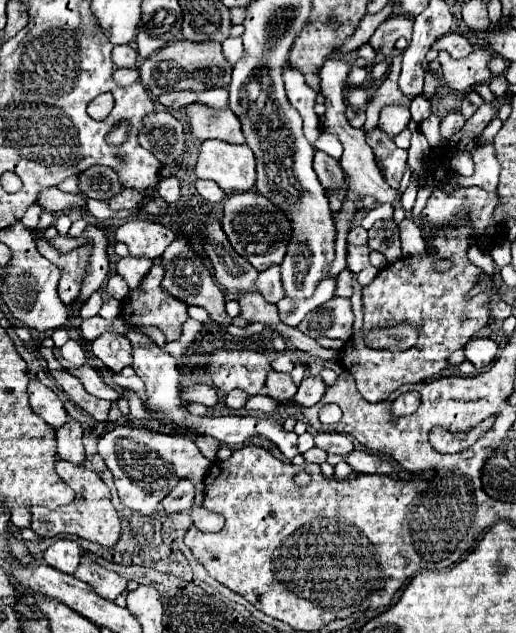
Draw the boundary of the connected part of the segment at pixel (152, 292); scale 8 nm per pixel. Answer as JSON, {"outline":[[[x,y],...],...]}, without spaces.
{"outline":[[[153,265],[149,269],[149,273],[141,279],[137,289],[131,289],[127,299],[121,305],[121,319],[127,325],[153,325],[159,327],[167,341],[177,341],[181,337],[181,327],[183,323],[189,319],[187,315],[187,303],[179,303],[179,299],[175,299],[173,295],[167,295],[167,291],[163,291],[161,281],[163,281],[163,267],[161,265]]]}

